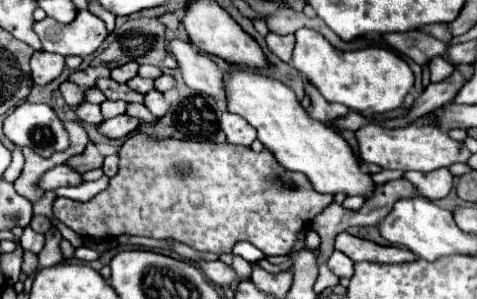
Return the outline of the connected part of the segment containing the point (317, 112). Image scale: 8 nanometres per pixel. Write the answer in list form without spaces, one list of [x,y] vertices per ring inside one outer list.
[[[304,81],[304,89],[306,89],[306,95],[312,101],[312,111],[310,111],[312,119],[318,119],[318,121],[330,125],[334,117],[348,113],[348,109],[344,105],[340,105],[340,103],[328,103],[310,81]]]

